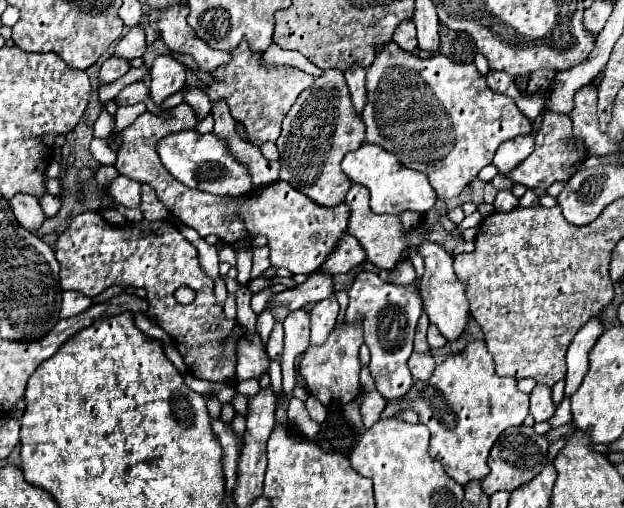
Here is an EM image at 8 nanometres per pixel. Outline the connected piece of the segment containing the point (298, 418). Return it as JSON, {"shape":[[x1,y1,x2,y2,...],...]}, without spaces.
{"shape":[[292,398,290,400,290,408,288,408,288,416,290,416,290,422,292,422,292,428,298,430,300,434,308,436,308,438,316,438,318,432,320,432,320,424,314,422,308,412,306,412,306,404,298,398]]}

